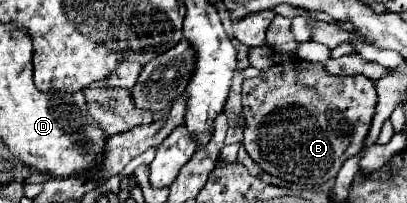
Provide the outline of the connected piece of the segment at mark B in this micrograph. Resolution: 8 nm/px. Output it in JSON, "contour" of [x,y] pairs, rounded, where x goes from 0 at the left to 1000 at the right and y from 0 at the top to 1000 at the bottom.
{"contour":[[[705,305],[700,335],[666,325],[646,345],[646,374],[602,394],[592,424],[597,483],[597,719],[607,759],[661,857],[725,897],[740,916],[789,916],[818,887],[853,778],[877,759],[892,719],[902,640],[912,621],[912,581],[926,512],[926,453],[916,394],[902,374],[818,374],[784,305],[759,305],[740,325],[740,305]]]}

